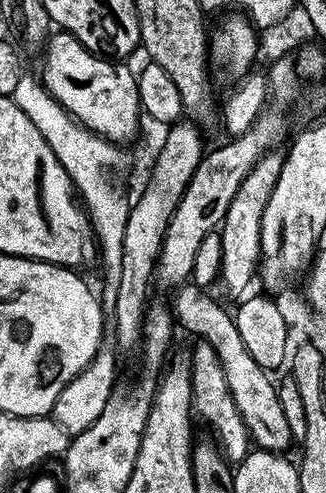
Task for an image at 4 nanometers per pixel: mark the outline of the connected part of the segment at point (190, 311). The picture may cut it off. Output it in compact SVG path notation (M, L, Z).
M186 282L176 289L177 297L171 303L171 311L176 323L181 324L198 341L209 344L219 358L219 366L223 368L223 378L227 380L227 390L231 390L231 398L235 398L235 406L243 418L249 431L250 441L258 449L267 452L284 453L288 444L294 443L291 426L287 426L287 417L283 414L283 406L279 406L277 384L269 381L266 369L251 358L247 346L243 346L243 337L237 329L236 319L229 316L209 297L206 289L197 287L192 282Z

